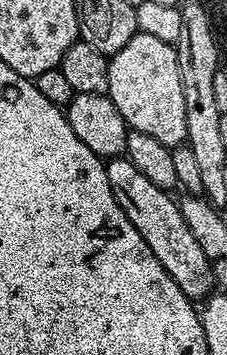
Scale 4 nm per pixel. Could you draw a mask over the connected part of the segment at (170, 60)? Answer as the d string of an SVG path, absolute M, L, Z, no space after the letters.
M138 31L109 60L109 99L123 113L123 121L132 130L148 133L169 148L187 140L187 109L183 101L183 81L174 44L159 41L151 33Z

